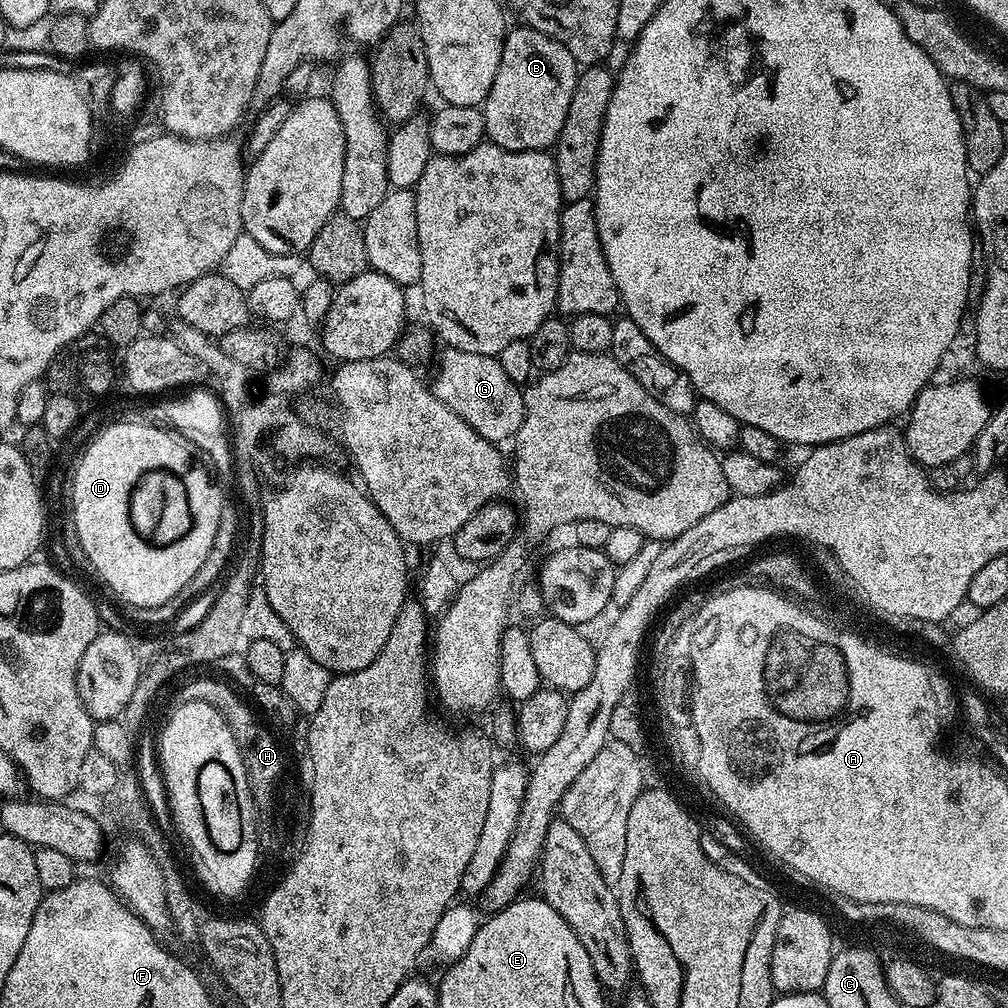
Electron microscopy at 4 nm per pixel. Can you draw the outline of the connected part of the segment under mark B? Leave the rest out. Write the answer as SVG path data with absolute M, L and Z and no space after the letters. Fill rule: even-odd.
M516 26L513 32L511 29L504 37L498 74L494 74L494 86L490 86L490 94L482 105L485 137L491 143L515 152L543 152L551 149L566 122L566 110L570 110L570 98L574 98L577 75L576 59L554 37L523 26Z

